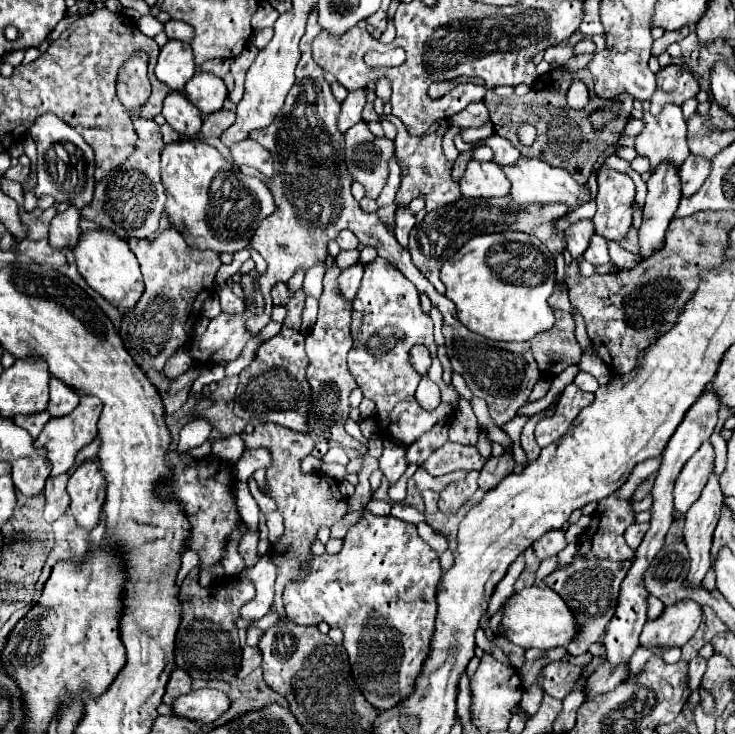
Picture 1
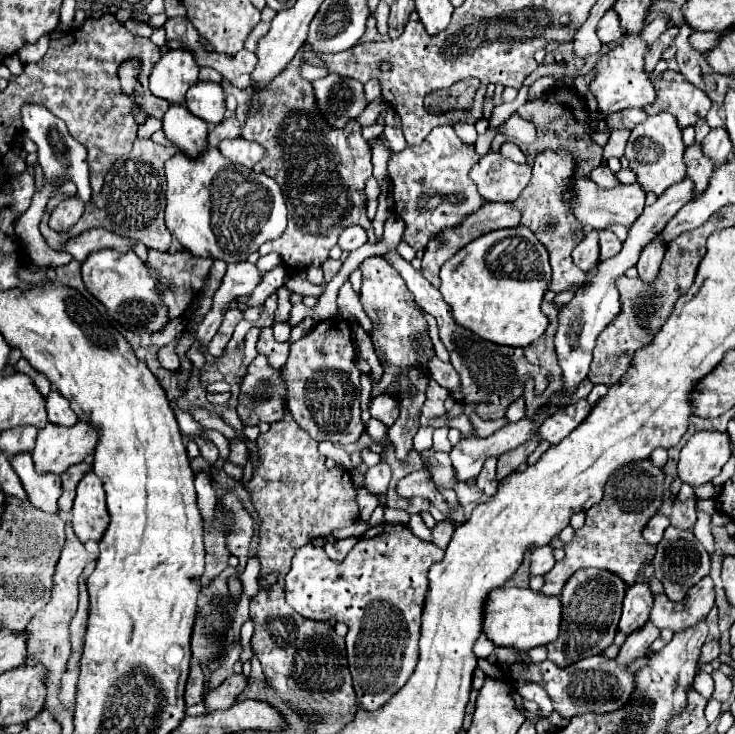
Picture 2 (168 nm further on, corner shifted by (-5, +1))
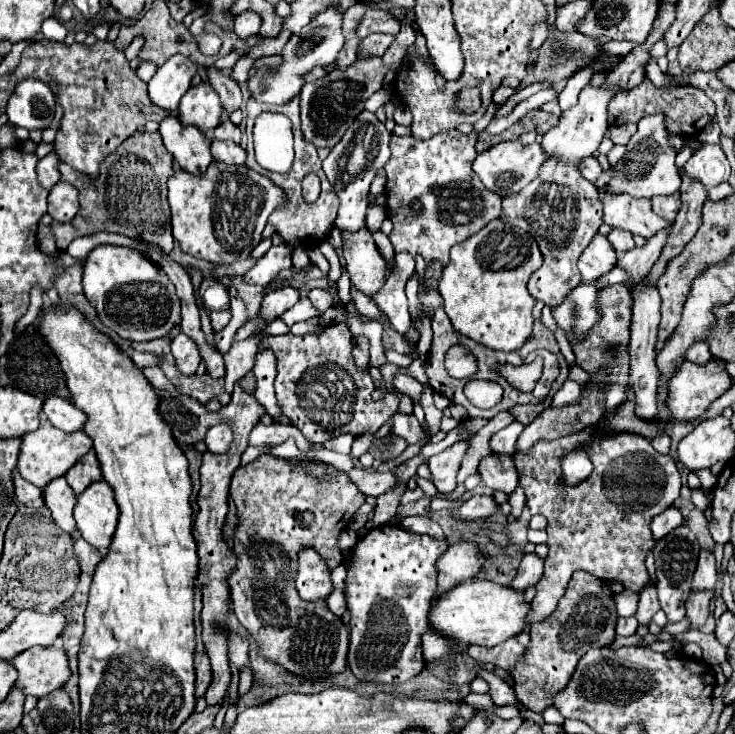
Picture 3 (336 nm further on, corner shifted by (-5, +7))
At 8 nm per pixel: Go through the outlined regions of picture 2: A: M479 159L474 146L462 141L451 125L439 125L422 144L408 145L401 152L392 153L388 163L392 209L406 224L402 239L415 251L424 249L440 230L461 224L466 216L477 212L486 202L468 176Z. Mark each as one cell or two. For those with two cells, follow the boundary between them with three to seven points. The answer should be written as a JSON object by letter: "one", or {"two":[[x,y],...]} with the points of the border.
{"A":"one"}

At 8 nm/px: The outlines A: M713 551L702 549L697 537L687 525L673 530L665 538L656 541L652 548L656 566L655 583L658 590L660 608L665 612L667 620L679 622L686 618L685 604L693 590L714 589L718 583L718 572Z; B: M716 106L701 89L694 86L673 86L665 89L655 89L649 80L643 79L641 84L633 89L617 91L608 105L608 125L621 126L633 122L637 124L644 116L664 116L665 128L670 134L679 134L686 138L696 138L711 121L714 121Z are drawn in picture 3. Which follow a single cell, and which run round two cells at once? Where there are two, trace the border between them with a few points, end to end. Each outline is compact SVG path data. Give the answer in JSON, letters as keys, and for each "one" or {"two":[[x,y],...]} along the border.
{"A":{"two":[[701,548],[691,579],[691,587],[693,589]]},"B":"one"}

